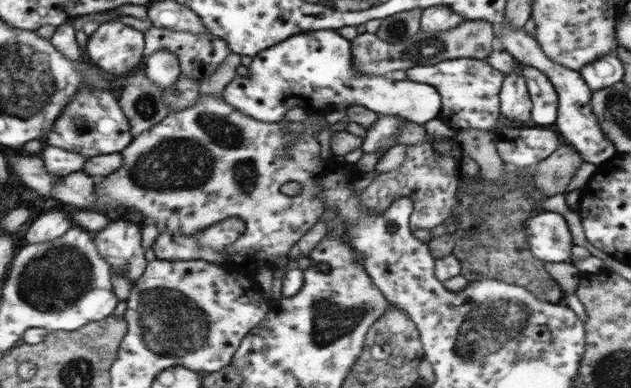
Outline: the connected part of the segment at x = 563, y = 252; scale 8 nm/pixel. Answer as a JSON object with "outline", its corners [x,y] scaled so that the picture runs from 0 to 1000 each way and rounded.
{"outline":[[[856,544],[834,567],[834,626],[845,657],[859,675],[903,678],[908,616],[894,557]]]}

